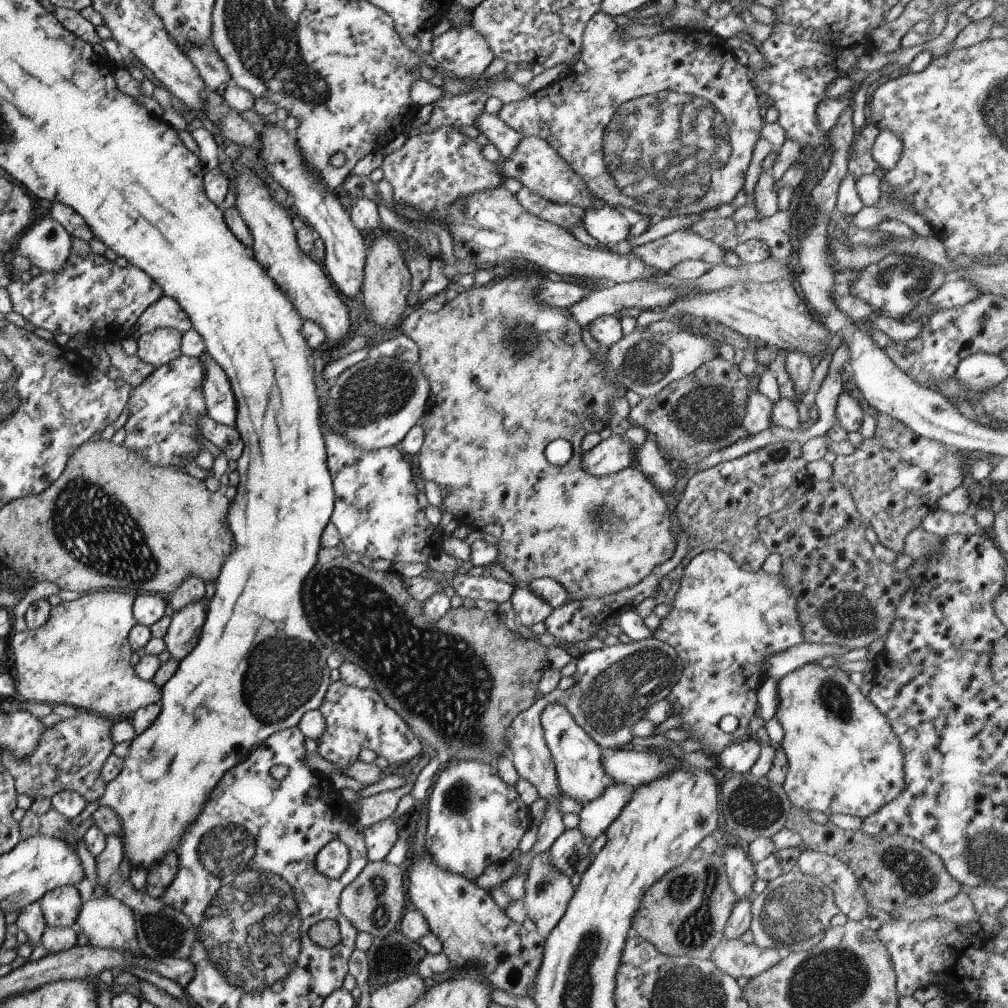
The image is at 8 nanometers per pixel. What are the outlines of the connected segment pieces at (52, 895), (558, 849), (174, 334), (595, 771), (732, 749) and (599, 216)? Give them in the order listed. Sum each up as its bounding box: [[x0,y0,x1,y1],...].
[[38,885,81,928],[547,827,593,878],[135,327,181,368],[540,703,606,803],[717,736,759,774],[582,206,631,247]]

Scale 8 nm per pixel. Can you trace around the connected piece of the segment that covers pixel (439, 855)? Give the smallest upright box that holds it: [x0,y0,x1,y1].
[424,760,531,883]

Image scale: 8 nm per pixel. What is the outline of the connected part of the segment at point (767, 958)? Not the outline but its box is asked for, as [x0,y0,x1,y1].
[708,939,779,978]

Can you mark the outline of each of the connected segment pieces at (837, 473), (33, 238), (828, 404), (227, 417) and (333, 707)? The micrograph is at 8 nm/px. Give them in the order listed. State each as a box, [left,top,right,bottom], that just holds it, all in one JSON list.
[[830,414,963,553],[11,219,71,272],[797,342,849,445],[197,352,235,427],[316,681,425,768]]

